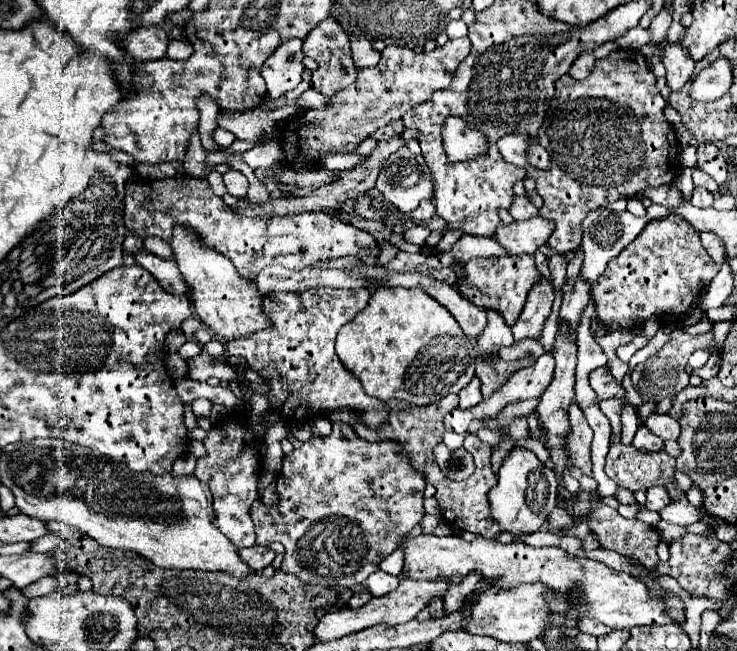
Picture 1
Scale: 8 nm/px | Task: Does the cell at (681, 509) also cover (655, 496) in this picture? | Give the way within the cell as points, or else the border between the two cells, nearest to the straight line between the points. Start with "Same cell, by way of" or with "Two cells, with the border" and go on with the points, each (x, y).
Two cells, with the border (659, 512), (670, 502), (668, 492), (664, 489), (664, 486)

